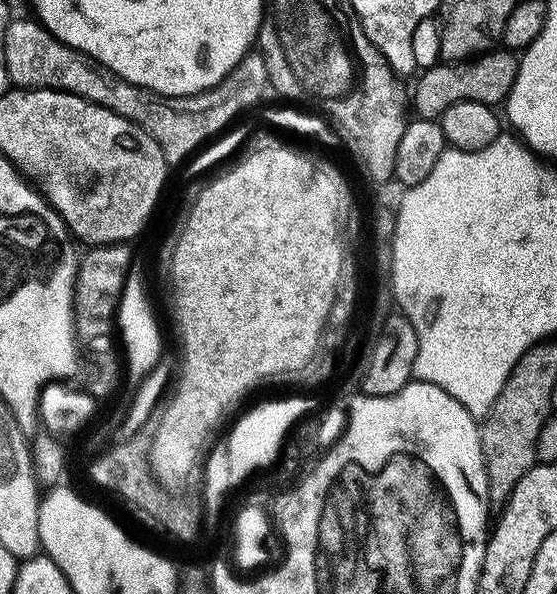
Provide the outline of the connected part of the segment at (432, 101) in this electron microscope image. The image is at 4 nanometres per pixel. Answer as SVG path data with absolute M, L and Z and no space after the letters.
M495 51L476 57L472 61L439 63L425 70L417 78L418 86L412 89L412 109L424 121L438 121L456 103L484 103L491 107L501 106L516 87L520 57L517 52Z

